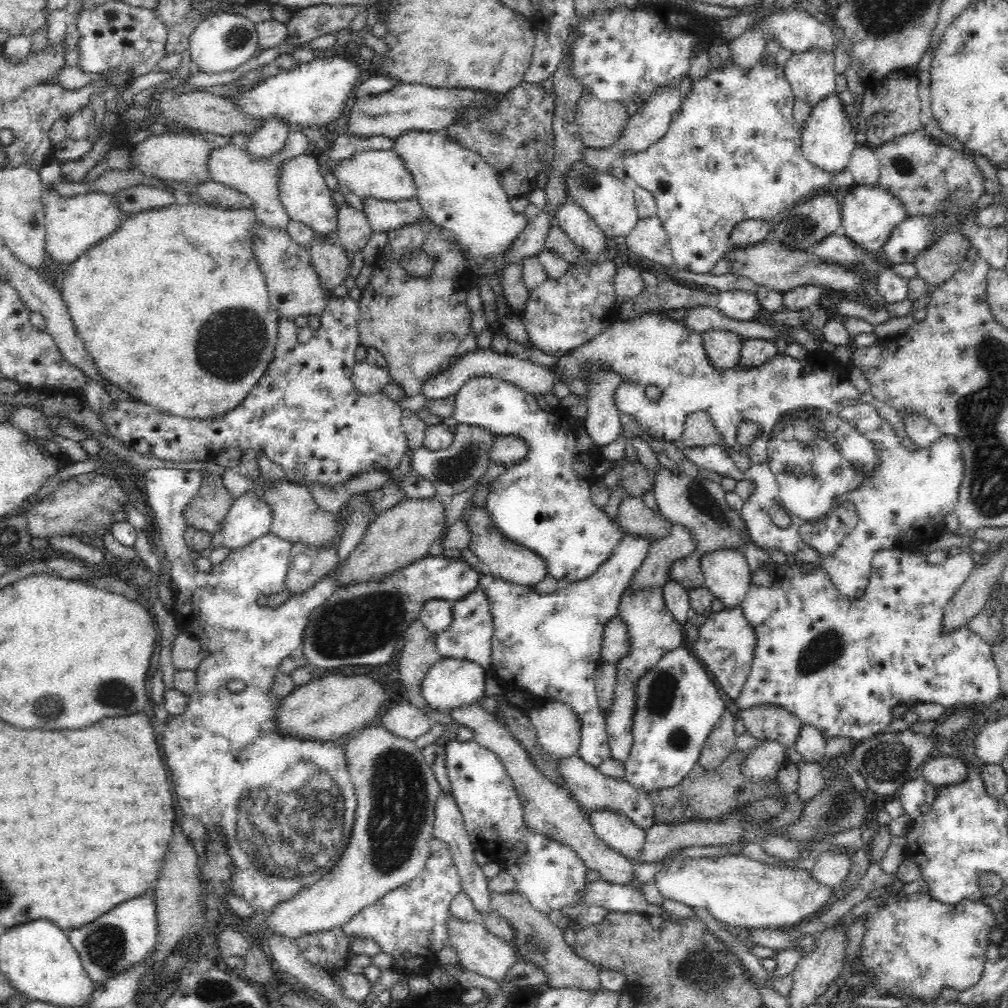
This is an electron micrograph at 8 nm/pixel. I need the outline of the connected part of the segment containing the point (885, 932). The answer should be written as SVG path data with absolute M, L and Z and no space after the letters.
M920 892L914 893L905 899L896 901L894 897L889 899L878 913L867 913L868 922L866 922L866 937L864 938L862 945L863 966L864 973L870 975L872 979L872 986L878 989L878 994L882 993L885 996L896 996L900 993L906 993L906 995L914 995L914 997L920 997L922 999L939 998L939 993L944 987L954 988L954 990L968 990L972 988L982 978L984 972L984 966L986 966L986 960L988 960L988 948L992 946L991 936L996 928L996 913L990 909L990 907L979 900L964 899L962 902L955 905L947 905L932 900L929 896L921 894Z

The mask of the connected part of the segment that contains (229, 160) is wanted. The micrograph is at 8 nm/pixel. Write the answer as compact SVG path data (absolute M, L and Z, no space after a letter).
M299 129L289 131L287 134L286 146L281 150L278 156L272 156L268 160L252 160L242 147L240 142L232 142L224 145L219 149L211 148L209 155L206 157L206 173L210 181L226 184L232 189L242 192L246 197L254 200L255 216L258 224L265 228L275 228L276 231L284 231L286 233L288 224L290 224L289 215L282 207L280 199L278 199L278 172L280 172L279 164L286 159L296 155L306 153L309 140L306 134Z

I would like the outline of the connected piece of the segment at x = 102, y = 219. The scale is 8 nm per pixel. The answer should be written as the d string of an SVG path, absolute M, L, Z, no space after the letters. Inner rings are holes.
M50 160L40 168L39 174L43 183L42 201L45 205L45 253L57 264L69 265L83 256L90 248L113 234L126 218L112 201L112 196L102 192L87 193L72 198L60 198L55 184L62 181L61 164ZM48 184L53 185L51 192L45 192Z

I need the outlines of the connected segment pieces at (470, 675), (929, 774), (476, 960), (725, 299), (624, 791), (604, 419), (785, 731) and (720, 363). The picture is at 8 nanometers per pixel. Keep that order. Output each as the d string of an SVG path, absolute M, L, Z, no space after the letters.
M444 659L434 664L420 682L420 695L434 711L450 715L457 708L478 703L485 693L485 670L466 660Z
M957 757L930 758L923 763L920 776L924 776L934 788L942 788L962 783L966 776L970 776L970 769Z
M448 918L450 939L448 945L452 945L458 953L459 964L468 971L475 972L490 980L502 981L514 964L518 964L520 958L516 949L509 941L497 938L486 927L477 922L458 922L455 918Z
M720 291L718 294L718 302L716 309L734 320L738 321L754 321L756 318L756 310L759 305L757 297L754 294L740 291Z
M578 755L570 756L566 760L556 761L557 770L566 779L567 786L571 789L579 805L589 811L616 812L624 815L624 818L631 820L638 828L650 830L655 822L652 802L647 792L629 784L620 775L606 777L597 768L586 764Z
M596 366L586 382L589 397L585 399L589 413L585 418L585 433L595 446L601 447L614 442L623 429L620 412L612 400L614 389L621 377Z
M758 706L754 711L740 713L746 733L756 739L773 740L786 749L795 748L804 724L790 712L775 706Z
M708 330L701 332L706 360L718 372L734 370L739 364L739 352L744 341L735 332Z

